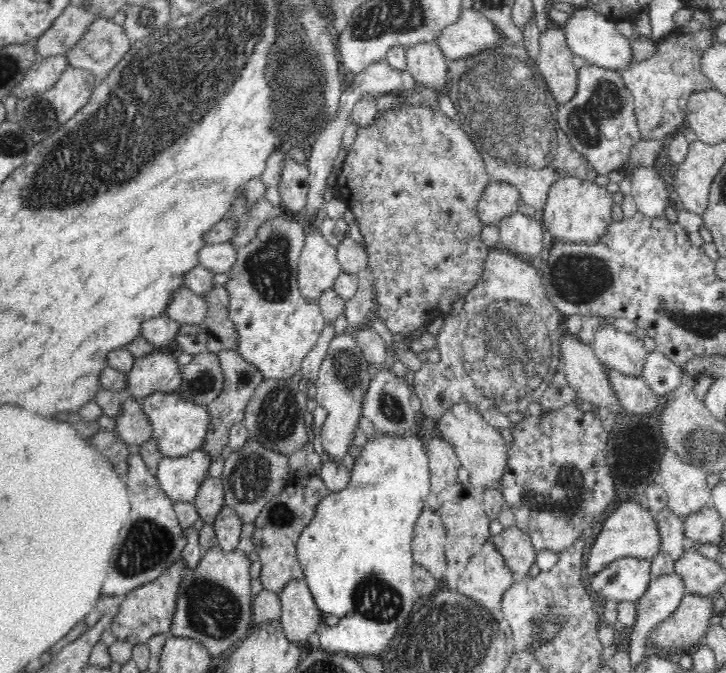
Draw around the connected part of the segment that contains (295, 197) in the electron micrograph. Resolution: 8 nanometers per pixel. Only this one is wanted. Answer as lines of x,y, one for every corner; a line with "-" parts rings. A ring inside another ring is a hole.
290,159
283,168
282,182
279,191
282,197
281,204
284,211
294,218
301,214
308,199
309,192
309,169
298,164
295,159

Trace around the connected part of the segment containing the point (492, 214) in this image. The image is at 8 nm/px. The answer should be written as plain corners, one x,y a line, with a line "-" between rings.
490,181
478,201
479,219
483,226
498,226
504,217
518,210
520,201
519,191
514,186

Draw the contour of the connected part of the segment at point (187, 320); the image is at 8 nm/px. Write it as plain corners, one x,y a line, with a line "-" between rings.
182,287
172,296
166,310
166,315
180,325
200,326
210,310
210,301
203,295

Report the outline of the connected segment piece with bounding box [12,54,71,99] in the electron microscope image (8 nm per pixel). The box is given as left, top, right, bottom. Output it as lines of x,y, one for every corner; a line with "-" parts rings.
67,54
56,57
40,57
38,62
32,66
32,70
24,76
24,80
14,88
12,94
23,99
38,93
48,92
48,89
57,84
57,80
60,80
62,74
70,66

